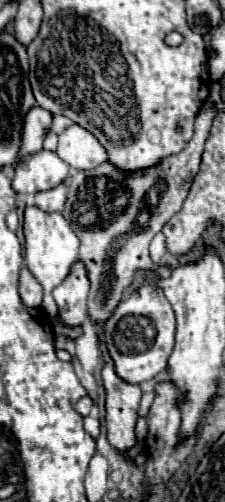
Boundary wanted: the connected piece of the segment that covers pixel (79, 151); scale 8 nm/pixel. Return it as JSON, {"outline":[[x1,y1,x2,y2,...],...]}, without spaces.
{"outline":[[76,123,58,135,56,155,72,169,94,169,108,159,96,137]]}

